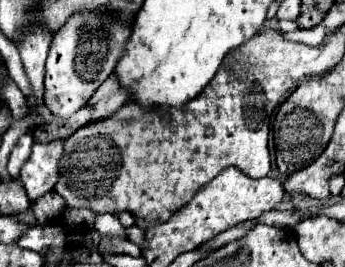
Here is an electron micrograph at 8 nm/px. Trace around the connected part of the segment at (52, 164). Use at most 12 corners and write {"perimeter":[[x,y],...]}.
{"perimeter":[[63,140],[34,142],[19,175],[30,202],[54,190]]}

